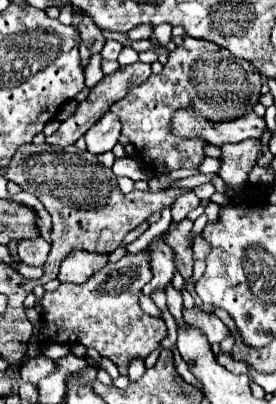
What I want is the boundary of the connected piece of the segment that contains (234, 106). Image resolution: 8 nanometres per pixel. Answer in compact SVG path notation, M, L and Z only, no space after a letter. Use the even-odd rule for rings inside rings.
M190 36L184 38L184 44L178 46L176 50L170 52L168 62L164 64L160 74L152 74L146 82L142 82L138 88L134 88L126 98L118 100L110 110L118 116L118 120L122 122L122 134L136 146L136 156L138 160L152 168L152 170L178 170L178 168L198 168L200 162L204 160L204 146L208 142L200 140L200 138L180 138L172 132L172 114L178 110L186 110L186 108L194 108L194 102L202 100L202 114L206 114L206 120L210 120L208 116L228 116L220 122L228 122L234 120L242 114L248 114L252 110L252 106L258 104L260 98L260 76L258 72L254 72L252 64L246 64L246 60L230 56L230 52L226 52L226 48L218 48L216 44L210 44L206 40L194 40Z

